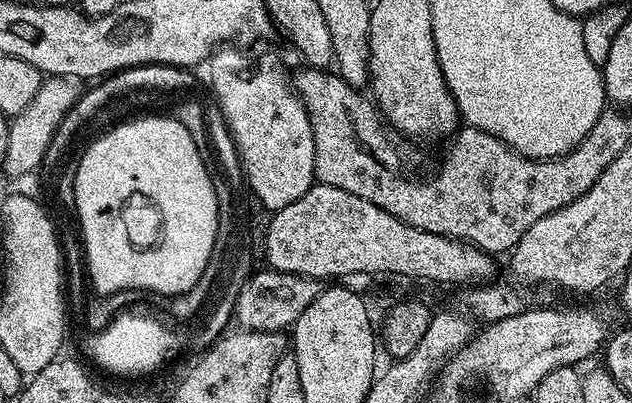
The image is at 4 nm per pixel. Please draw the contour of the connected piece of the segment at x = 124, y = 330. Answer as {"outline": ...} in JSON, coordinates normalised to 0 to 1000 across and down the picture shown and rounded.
{"outline":[[[188,779],[171,814],[141,829],[136,871],[161,913],[190,931],[225,931],[247,918],[282,871],[285,846],[255,794],[229,779]]]}

